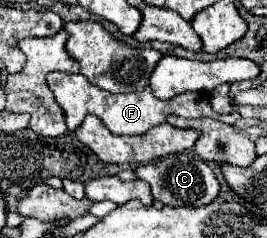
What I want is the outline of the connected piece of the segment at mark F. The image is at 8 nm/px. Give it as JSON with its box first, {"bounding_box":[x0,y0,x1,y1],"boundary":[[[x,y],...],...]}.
{"bounding_box":[47,73,241,135],"boundary":[[[49,73],[47,75],[47,85],[49,89],[53,91],[55,95],[55,101],[61,105],[61,109],[65,111],[65,117],[67,117],[67,127],[69,131],[75,131],[81,121],[85,119],[87,113],[93,113],[97,115],[111,133],[115,135],[143,135],[147,133],[149,129],[165,123],[167,115],[175,113],[175,115],[181,115],[181,117],[211,117],[211,119],[219,119],[223,123],[235,123],[241,115],[237,111],[229,113],[229,115],[219,115],[211,109],[209,105],[209,97],[205,93],[181,93],[173,99],[167,99],[167,101],[161,101],[161,99],[155,99],[153,93],[151,93],[151,87],[145,87],[143,91],[135,91],[135,93],[109,93],[109,91],[103,91],[95,85],[91,85],[87,81],[87,77],[83,77],[81,73],[79,75],[69,75],[69,73]]]}

